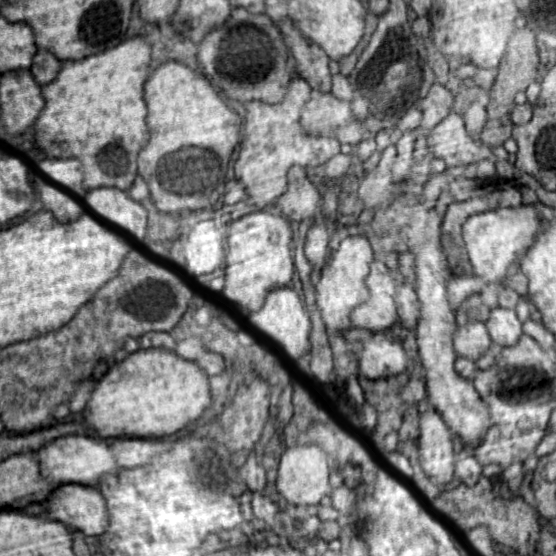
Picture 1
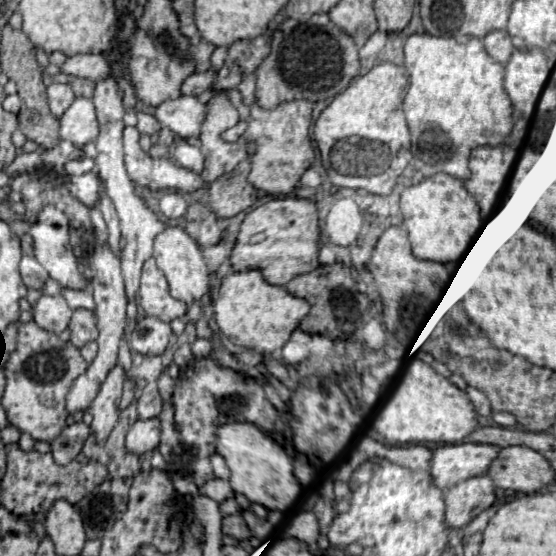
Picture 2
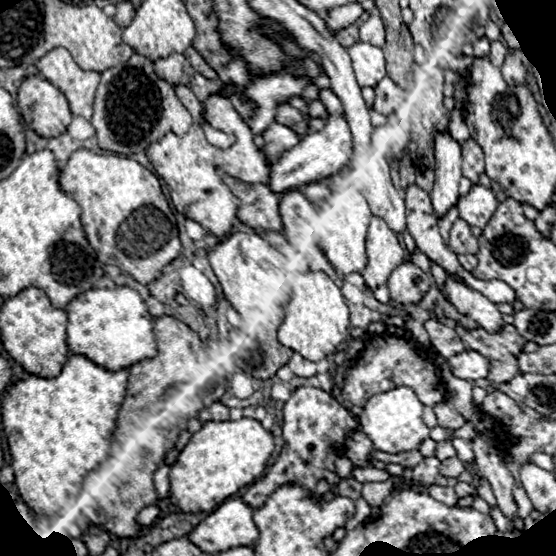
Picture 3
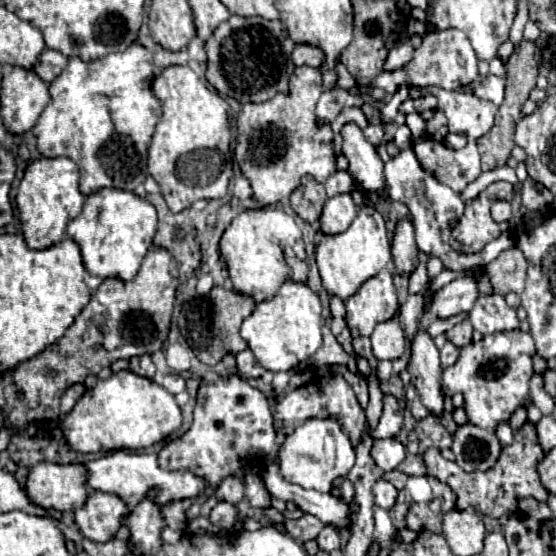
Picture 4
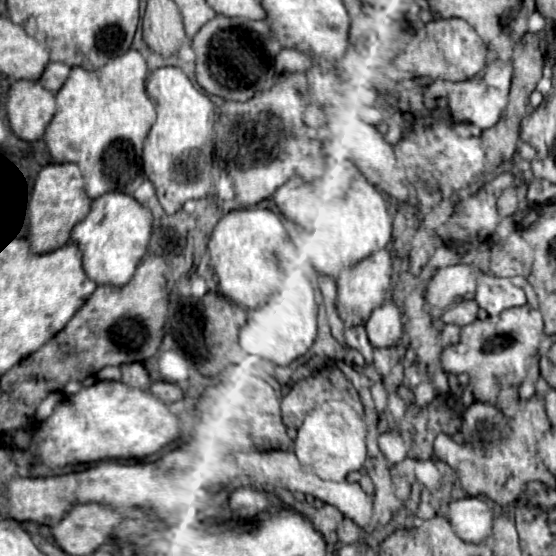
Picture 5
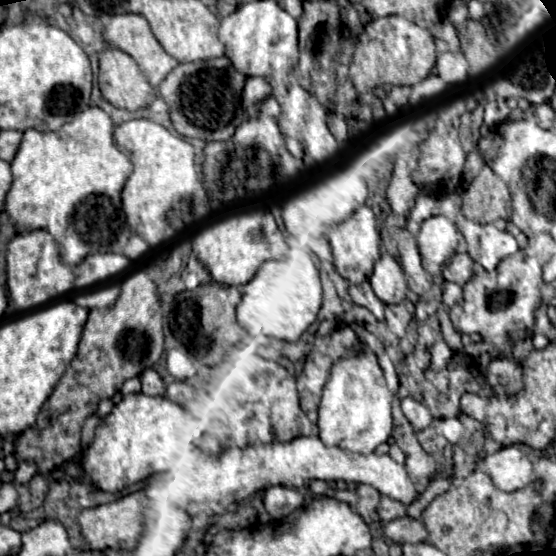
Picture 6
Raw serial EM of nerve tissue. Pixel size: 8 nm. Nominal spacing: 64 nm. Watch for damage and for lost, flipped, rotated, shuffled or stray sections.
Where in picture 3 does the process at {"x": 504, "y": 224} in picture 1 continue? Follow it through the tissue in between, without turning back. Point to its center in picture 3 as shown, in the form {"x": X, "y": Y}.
{"x": 448, "y": 157}

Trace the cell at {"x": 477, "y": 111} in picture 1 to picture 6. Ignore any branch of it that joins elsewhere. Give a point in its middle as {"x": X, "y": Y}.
{"x": 452, "y": 66}

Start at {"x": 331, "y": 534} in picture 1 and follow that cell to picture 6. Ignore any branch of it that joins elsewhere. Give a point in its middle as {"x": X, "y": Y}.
{"x": 389, "y": 511}

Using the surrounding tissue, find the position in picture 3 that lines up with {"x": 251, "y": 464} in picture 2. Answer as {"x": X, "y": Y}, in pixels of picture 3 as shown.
{"x": 398, "y": 426}

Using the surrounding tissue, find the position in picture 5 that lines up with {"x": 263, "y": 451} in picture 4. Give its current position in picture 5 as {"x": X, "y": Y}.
{"x": 277, "y": 442}

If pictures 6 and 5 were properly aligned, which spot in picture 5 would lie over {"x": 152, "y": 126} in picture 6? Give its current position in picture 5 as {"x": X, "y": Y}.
{"x": 179, "y": 76}

